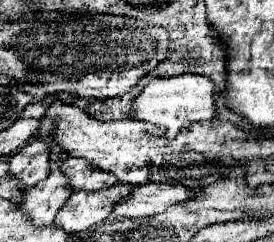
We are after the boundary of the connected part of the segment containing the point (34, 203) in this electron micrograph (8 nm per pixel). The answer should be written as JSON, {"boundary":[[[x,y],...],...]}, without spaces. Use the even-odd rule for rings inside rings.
{"boundary":[[[56,160],[52,162],[46,180],[38,182],[38,186],[24,190],[20,208],[38,226],[46,226],[56,218],[58,210],[66,204],[70,194],[72,190],[70,186],[66,186],[66,176],[62,174],[62,160]]]}

